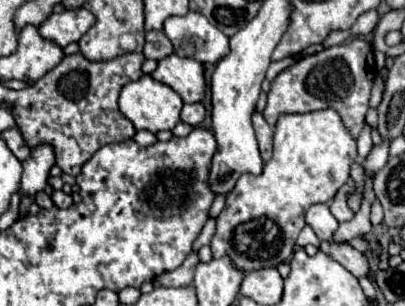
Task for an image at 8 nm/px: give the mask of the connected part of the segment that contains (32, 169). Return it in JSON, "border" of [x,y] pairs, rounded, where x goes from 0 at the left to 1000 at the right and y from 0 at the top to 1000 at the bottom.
{"border":[[[91,477],[77,490],[72,523],[57,529],[57,582],[52,582],[52,706],[72,686],[86,634],[116,608],[121,556],[136,536],[131,484]]]}

